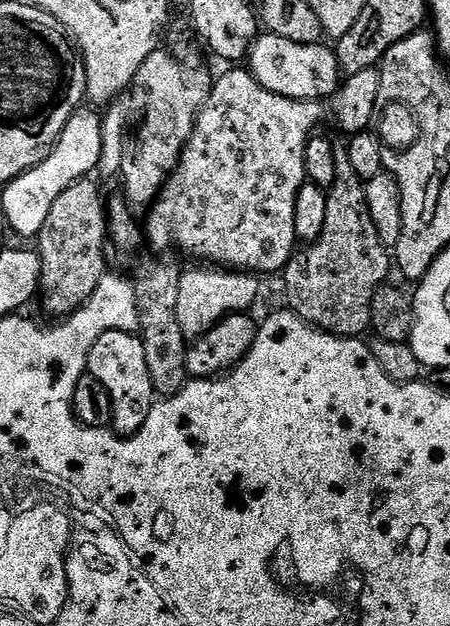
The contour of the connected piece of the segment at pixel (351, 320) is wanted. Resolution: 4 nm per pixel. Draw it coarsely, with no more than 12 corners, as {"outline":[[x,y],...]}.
{"outline":[[345,147],[320,238],[284,269],[289,311],[362,338],[391,253]]}

